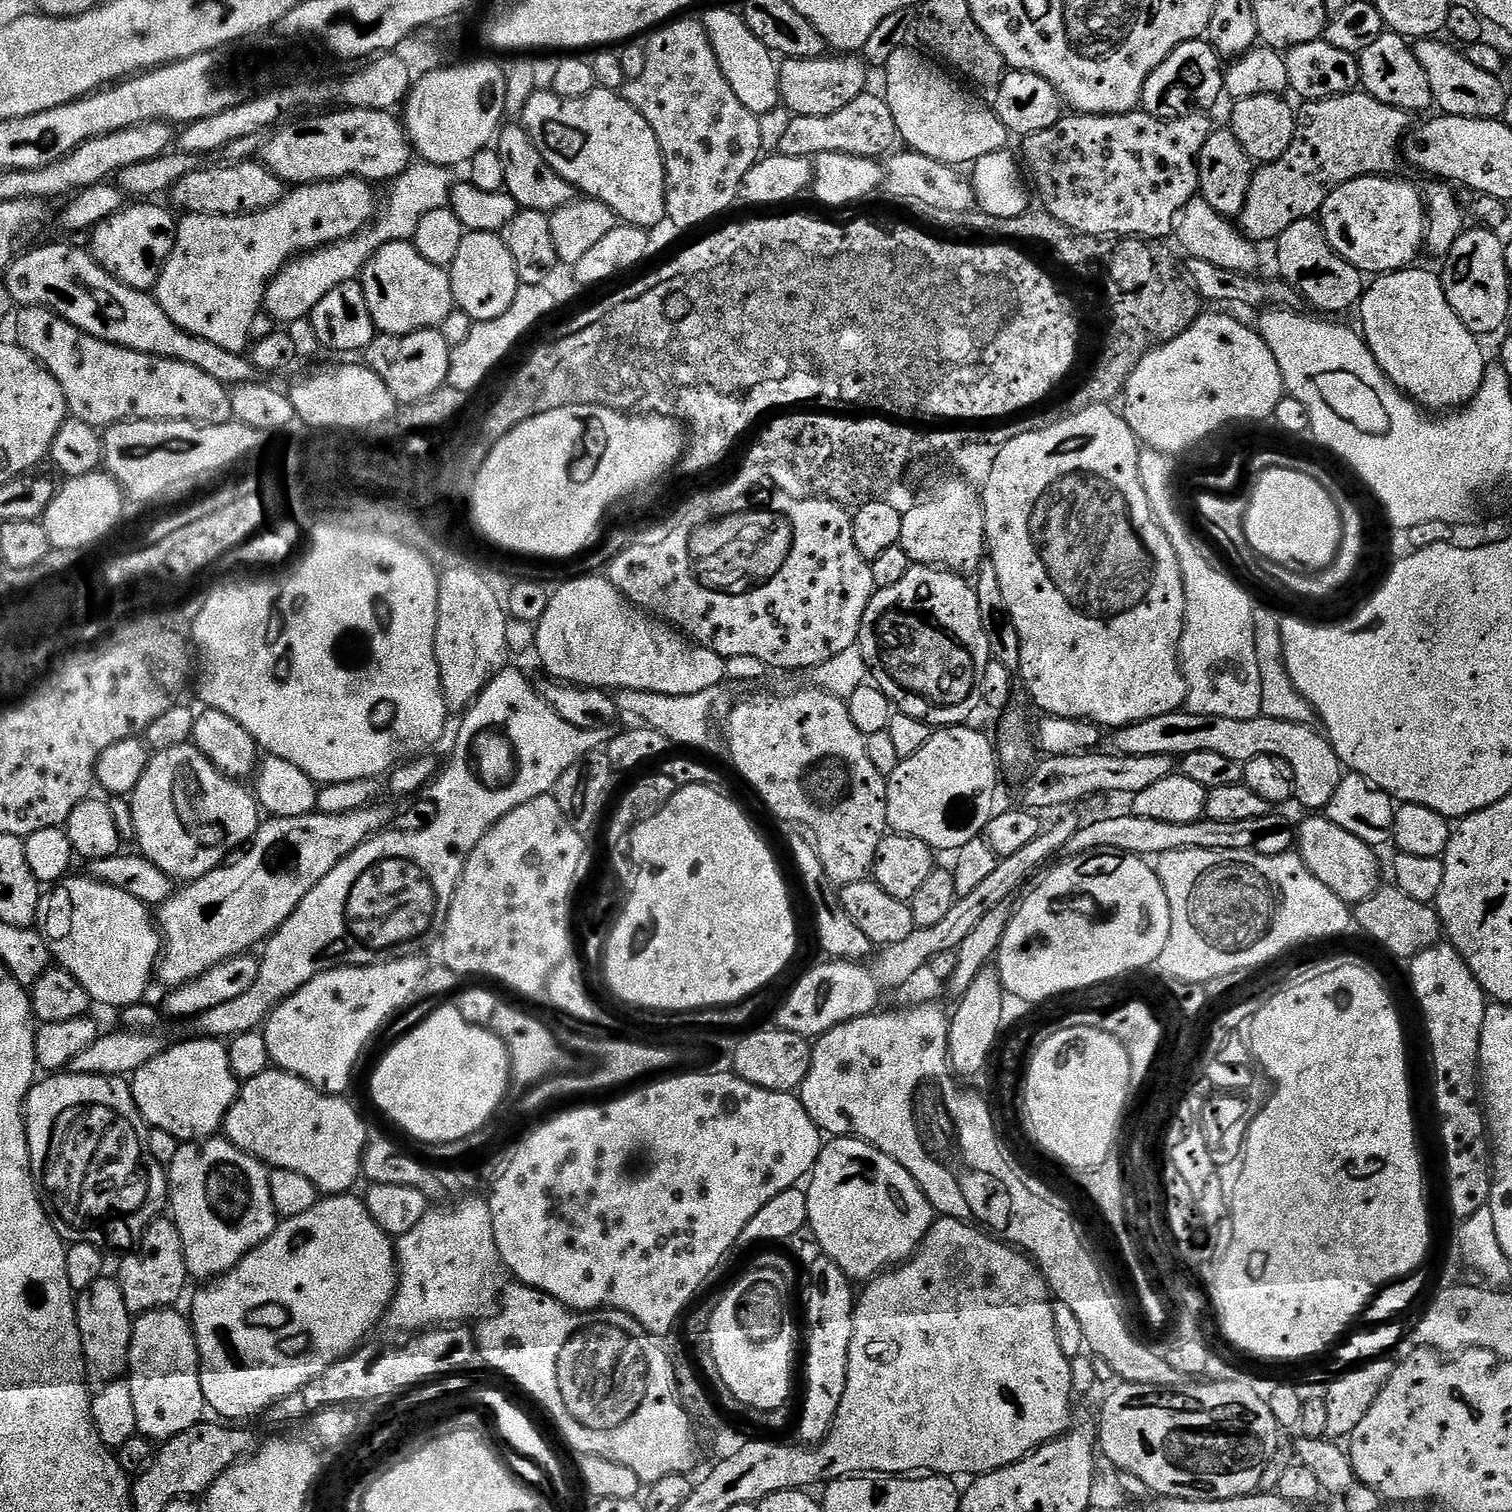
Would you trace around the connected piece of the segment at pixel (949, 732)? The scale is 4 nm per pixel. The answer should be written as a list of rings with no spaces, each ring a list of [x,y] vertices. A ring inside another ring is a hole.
[[[949,726],[936,728],[930,742],[910,758],[900,764],[887,776],[886,818],[893,833],[913,836],[937,853],[955,854],[966,842],[981,839],[988,823],[997,811],[996,805],[996,768],[998,769],[998,748],[984,732],[972,726]]]

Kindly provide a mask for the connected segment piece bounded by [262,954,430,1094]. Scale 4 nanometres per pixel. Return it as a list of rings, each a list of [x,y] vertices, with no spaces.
[[[408,954],[397,955],[394,960],[379,964],[331,968],[306,982],[293,996],[280,1001],[262,1025],[266,1050],[270,1050],[272,1064],[279,1071],[300,1076],[322,1092],[347,1093],[347,1088],[352,1084],[352,1071],[355,1070],[364,1047],[368,1043],[371,1045],[376,1033],[417,995],[419,983],[430,967],[429,961],[424,961],[420,956],[404,955]]]

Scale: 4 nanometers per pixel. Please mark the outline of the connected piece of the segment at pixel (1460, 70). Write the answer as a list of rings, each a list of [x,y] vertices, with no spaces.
[[[1420,38],[1414,44],[1418,62],[1422,62],[1422,70],[1426,70],[1426,78],[1430,78],[1430,90],[1435,107],[1445,116],[1483,120],[1503,117],[1506,89],[1500,85],[1501,77],[1486,74],[1486,70],[1478,70],[1478,66],[1474,66],[1474,62],[1470,62],[1459,47],[1448,44],[1443,44],[1440,38]]]

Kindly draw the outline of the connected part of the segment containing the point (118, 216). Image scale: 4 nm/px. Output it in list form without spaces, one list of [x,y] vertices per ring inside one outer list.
[[[132,202],[91,229],[93,258],[118,282],[141,290],[155,289],[176,237],[177,221],[165,208],[159,208],[156,202]]]

